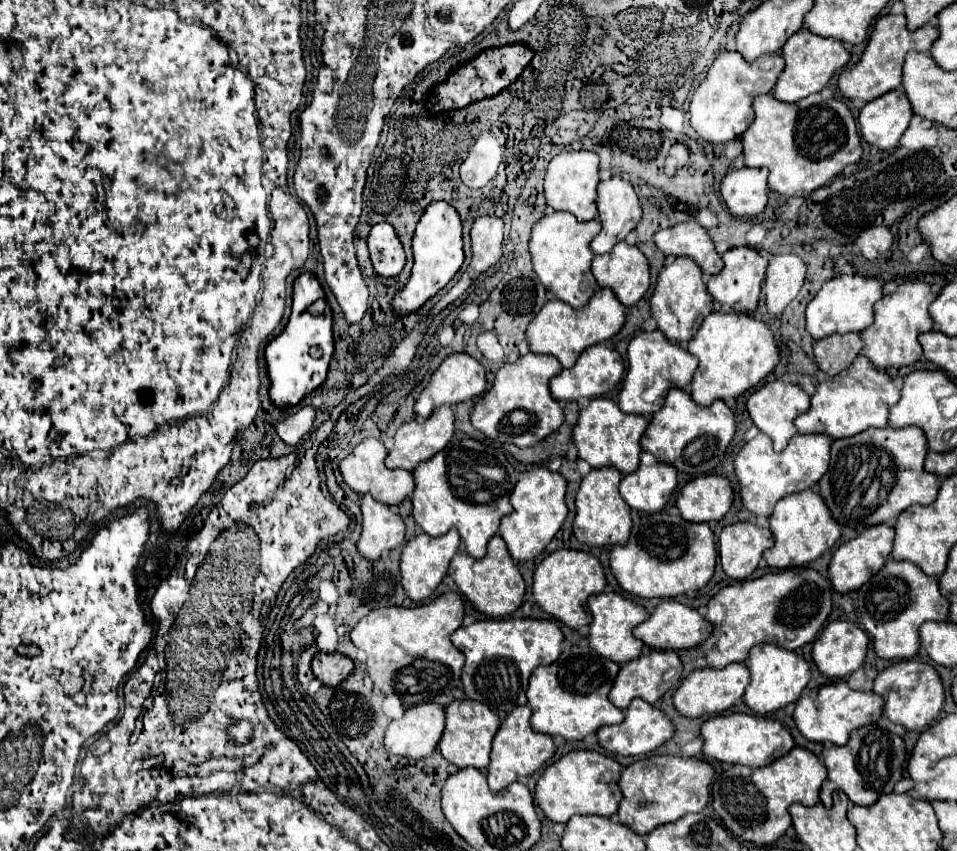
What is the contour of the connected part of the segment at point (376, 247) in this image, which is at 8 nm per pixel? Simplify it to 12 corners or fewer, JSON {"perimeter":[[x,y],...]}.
{"perimeter":[[377,223],[367,237],[373,269],[395,277],[405,253],[395,229]]}

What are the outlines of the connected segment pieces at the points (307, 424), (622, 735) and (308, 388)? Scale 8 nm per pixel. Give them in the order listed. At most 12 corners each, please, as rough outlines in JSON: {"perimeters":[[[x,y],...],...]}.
{"perimeters":[[[305,405],[277,421],[275,431],[297,445],[311,431],[315,409]],[[633,699],[621,725],[597,731],[611,755],[647,755],[673,737],[673,723]],[[293,283],[287,327],[265,347],[271,401],[297,405],[333,355],[333,315],[323,287]]]}

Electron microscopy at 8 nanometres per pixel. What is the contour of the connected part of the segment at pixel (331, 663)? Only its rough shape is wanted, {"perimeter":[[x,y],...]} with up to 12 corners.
{"perimeter":[[317,653],[311,667],[325,687],[353,671],[341,653]]}

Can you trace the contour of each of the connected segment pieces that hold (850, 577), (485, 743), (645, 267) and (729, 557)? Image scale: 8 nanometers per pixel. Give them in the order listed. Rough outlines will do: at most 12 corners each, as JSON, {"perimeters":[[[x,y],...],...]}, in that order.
{"perimeters":[[[867,527],[831,557],[829,581],[857,591],[887,561],[893,527]],[[471,699],[445,707],[439,751],[459,769],[489,763],[499,717]],[[621,241],[595,255],[599,287],[633,307],[649,289],[645,255]],[[749,521],[727,525],[719,559],[733,581],[747,579],[773,535]]]}

